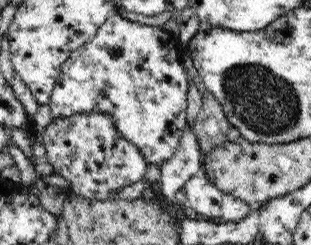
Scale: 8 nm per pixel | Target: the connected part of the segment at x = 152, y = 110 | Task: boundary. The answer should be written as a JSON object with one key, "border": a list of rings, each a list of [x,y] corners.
{"border":[[[111,16],[90,42],[70,53],[61,65],[50,106],[54,119],[77,114],[102,113],[112,118],[114,128],[135,145],[146,165],[161,166],[178,149],[187,128],[186,108],[190,77],[181,59],[179,37],[160,27],[142,25]]]}

